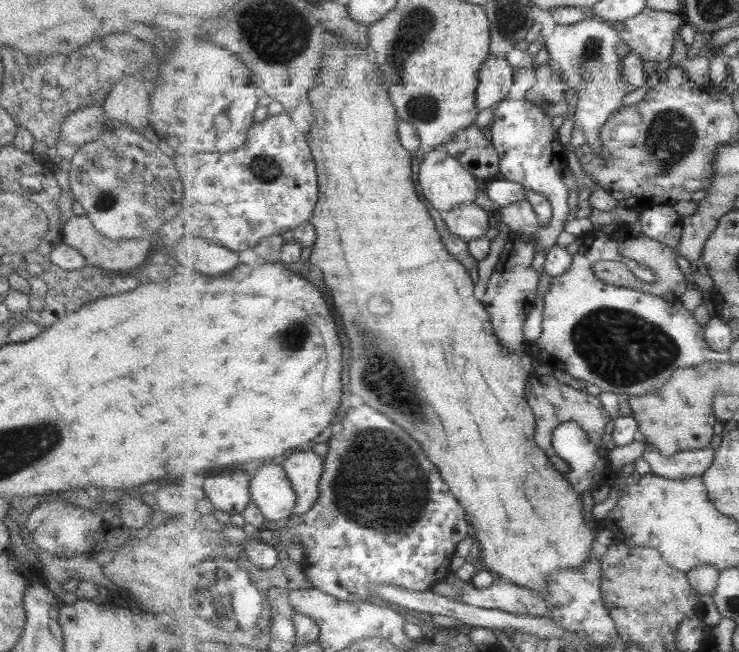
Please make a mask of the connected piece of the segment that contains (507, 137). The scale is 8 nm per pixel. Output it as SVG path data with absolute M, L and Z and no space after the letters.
M524 96L521 99L507 97L501 104L495 106L494 118L488 127L488 133L500 152L500 172L503 177L511 182L523 185L528 190L533 190L545 195L552 205L553 218L538 233L538 248L536 252L549 250L549 246L557 245L560 234L569 216L569 191L563 180L563 172L567 168L567 154L565 146L559 143L553 117Z

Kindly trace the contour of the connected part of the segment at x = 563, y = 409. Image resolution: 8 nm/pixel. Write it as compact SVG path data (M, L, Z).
M534 374L530 378L526 390L527 400L534 410L537 421L535 440L539 448L542 448L550 456L555 468L558 468L562 473L571 472L572 470L569 462L563 460L563 458L558 455L553 444L554 430L561 423L571 421L579 422L591 440L601 447L601 444L603 444L603 434L605 434L605 428L607 428L611 416L609 416L609 412L603 408L603 404L601 404L601 400L599 400L597 395L592 396L587 393L586 390L576 390L567 384L559 382L559 380L553 378L553 376L538 376Z

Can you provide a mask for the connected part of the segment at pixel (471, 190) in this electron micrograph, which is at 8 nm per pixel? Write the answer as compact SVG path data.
M435 148L423 155L423 163L421 163L418 176L420 193L428 199L429 205L432 204L442 214L463 203L473 203L479 189L484 189L486 186L477 176L473 176L459 160L453 158L442 148Z

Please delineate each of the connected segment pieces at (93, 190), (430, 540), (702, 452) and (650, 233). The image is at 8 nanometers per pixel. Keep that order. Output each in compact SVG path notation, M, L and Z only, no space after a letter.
M121 126L105 129L97 139L79 147L70 160L68 188L79 202L94 230L107 239L129 240L156 235L163 224L174 218L182 200L183 182L179 180L172 154L142 137L139 131Z
M363 404L349 410L343 430L333 436L331 450L324 459L327 462L318 502L306 514L291 516L279 531L283 555L291 543L303 543L303 569L315 588L339 600L375 601L371 592L375 585L393 584L412 591L426 591L448 580L458 544L472 534L469 517L438 465L427 458L415 438L385 414Z
M646 442L642 459L648 463L650 472L654 475L662 476L669 480L681 480L689 477L702 477L711 464L714 463L715 453L716 449L705 447L694 451L679 451L673 456L666 457L659 448Z
M659 204L640 214L641 231L649 239L669 246L677 254L683 234L683 217L673 205Z

